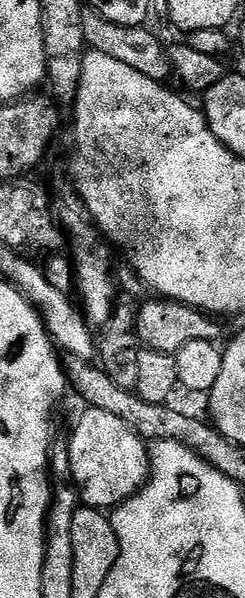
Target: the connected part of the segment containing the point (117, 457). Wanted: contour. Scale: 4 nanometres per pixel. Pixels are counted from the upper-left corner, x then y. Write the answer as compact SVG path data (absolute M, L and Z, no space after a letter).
M86 407L82 409L70 440L67 440L72 483L78 499L89 508L112 509L129 499L149 478L149 451L146 441L115 416Z

